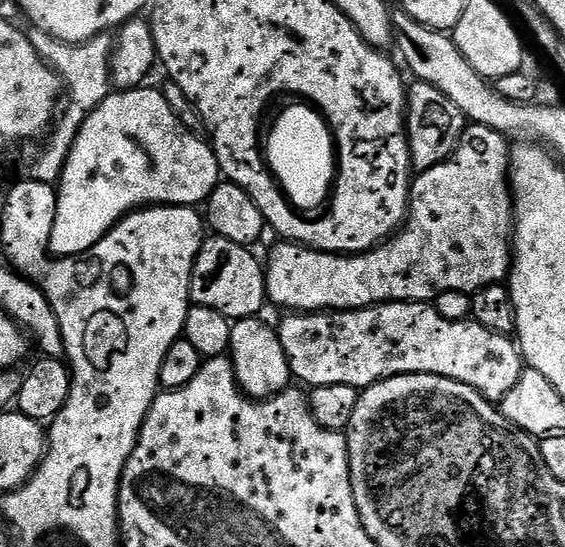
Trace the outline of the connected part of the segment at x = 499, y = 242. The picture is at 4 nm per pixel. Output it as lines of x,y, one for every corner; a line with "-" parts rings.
465,125
464,135
456,145
456,153
442,164
434,164
434,168
421,170
412,179
408,200
408,217
403,226
388,239
381,242
375,250
364,254
327,254
321,250
311,250
309,246
301,246
287,240
277,241
277,246
268,254
268,262
264,266
264,292
269,303
281,306
284,312
315,312
318,310
361,310
367,306
379,306
382,302
426,302
431,303
442,292
466,292
475,294
487,286
499,286
509,277
512,269
514,253
514,199
510,185
510,142
494,128

